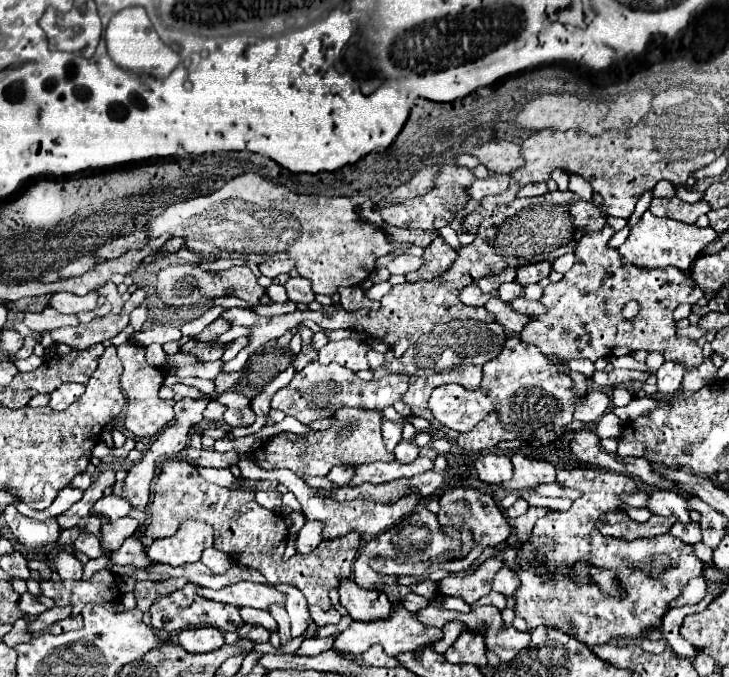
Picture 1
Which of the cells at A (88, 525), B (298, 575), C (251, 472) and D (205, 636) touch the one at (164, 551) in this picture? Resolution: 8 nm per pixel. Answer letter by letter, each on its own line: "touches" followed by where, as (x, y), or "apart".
A: apart
B: touches (182, 523)
C: apart
D: apart

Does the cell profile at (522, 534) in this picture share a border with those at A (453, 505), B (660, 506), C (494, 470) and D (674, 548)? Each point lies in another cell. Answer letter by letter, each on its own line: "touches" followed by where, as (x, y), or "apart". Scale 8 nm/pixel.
A: touches (512, 527)
B: apart
C: apart
D: touches (534, 525)

